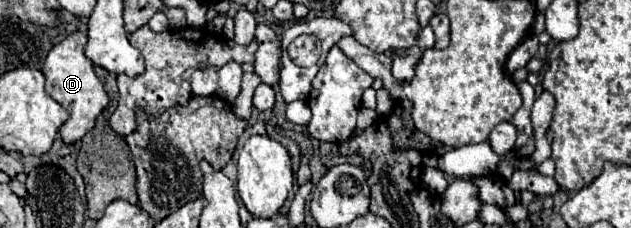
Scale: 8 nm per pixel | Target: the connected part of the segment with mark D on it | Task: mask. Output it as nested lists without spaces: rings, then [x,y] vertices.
[[[72,34],[64,38],[60,44],[56,44],[48,52],[44,68],[42,68],[46,76],[46,92],[56,102],[60,102],[70,114],[70,118],[60,128],[62,140],[66,144],[74,144],[76,140],[84,138],[84,134],[88,134],[94,128],[96,118],[108,104],[108,94],[102,82],[98,80],[98,76],[94,74],[94,64],[84,56],[84,46],[86,46],[86,38],[82,34]]]

